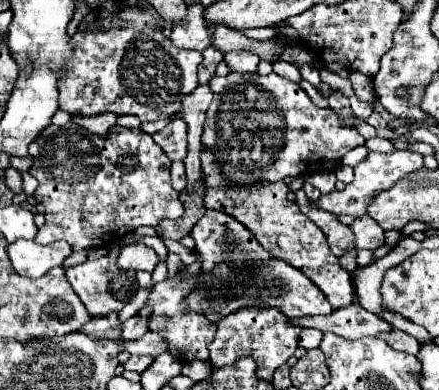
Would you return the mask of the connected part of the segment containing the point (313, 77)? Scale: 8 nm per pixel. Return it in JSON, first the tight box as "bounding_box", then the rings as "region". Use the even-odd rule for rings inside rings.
{"bounding_box":[300,66,320,88],"region":[[[300,66],[300,74],[304,80],[308,80],[314,88],[320,86],[320,74],[318,74],[318,68],[312,68],[312,66]]]}

